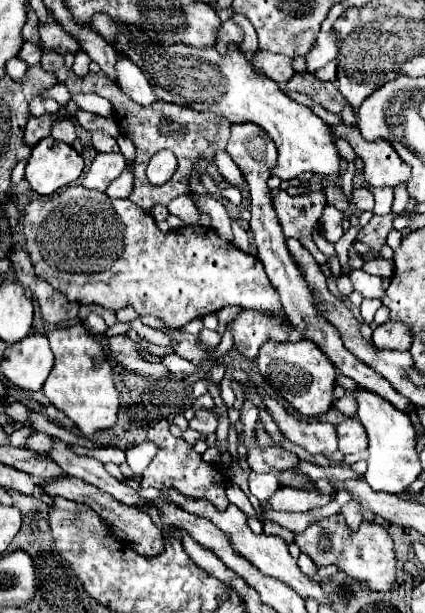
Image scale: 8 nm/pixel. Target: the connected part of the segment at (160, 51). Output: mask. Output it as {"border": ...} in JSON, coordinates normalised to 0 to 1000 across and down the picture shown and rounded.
{"border":[[[224,26],[219,33],[224,52],[233,52],[247,65],[275,65],[275,85],[294,88],[304,98],[336,111],[346,131],[365,144],[365,153],[384,166],[440,170],[464,183],[501,183],[506,189],[534,192],[544,202],[595,199],[614,206],[652,238],[656,258],[638,287],[656,294],[689,294],[713,281],[741,281],[765,287],[774,297],[793,297],[802,287],[802,251],[788,238],[784,212],[769,199],[760,199],[727,173],[713,173],[685,163],[675,153],[656,147],[642,131],[600,124],[591,101],[567,88],[567,82],[544,78],[534,91],[520,91],[506,78],[449,78],[435,72],[379,75],[351,72],[341,52],[318,42],[271,39],[256,26]]]}

